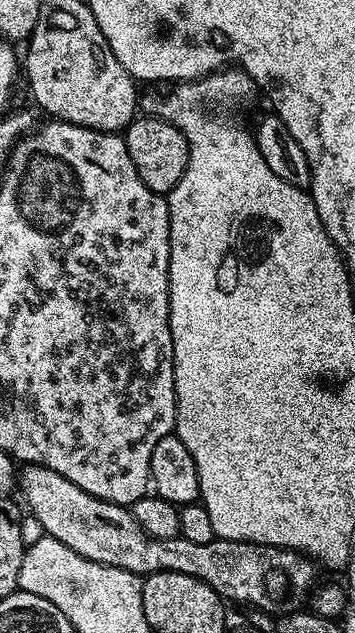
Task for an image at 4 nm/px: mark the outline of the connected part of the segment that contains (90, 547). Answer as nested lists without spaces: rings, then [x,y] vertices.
[[[24,465],[18,471],[17,486],[20,491],[23,489],[23,498],[27,501],[32,516],[39,521],[40,531],[44,535],[59,540],[66,548],[71,548],[79,556],[97,564],[111,565],[140,576],[157,572],[181,572],[209,584],[209,588],[213,588],[213,592],[217,592],[220,598],[228,603],[240,602],[243,606],[249,606],[252,611],[263,610],[272,616],[294,614],[295,611],[304,609],[317,586],[316,563],[295,550],[287,550],[284,546],[238,542],[224,538],[214,538],[209,544],[193,544],[193,540],[185,540],[182,536],[169,540],[154,538],[149,536],[149,532],[145,532],[145,528],[141,528],[141,524],[137,524],[128,507],[101,500],[85,492],[85,488],[77,488],[73,480],[65,480],[61,472],[53,472],[51,468]]]

